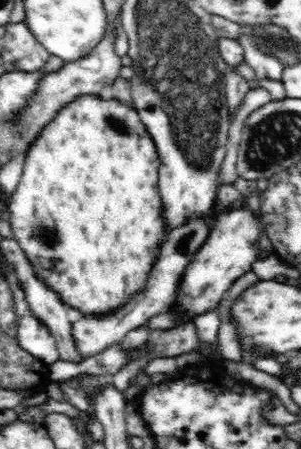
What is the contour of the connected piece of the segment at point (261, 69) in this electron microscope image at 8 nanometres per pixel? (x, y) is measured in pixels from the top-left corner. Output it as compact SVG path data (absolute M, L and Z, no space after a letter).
M246 38L244 41L240 41L240 44L243 49L243 61L248 67L252 67L256 78L282 81L282 73L285 68L282 61L262 52L254 38Z

